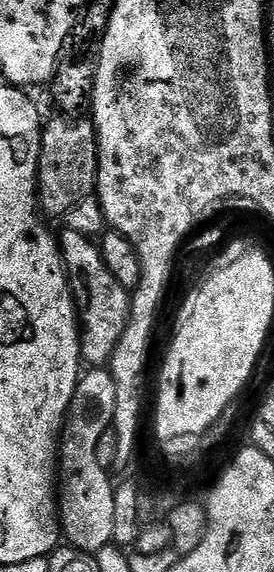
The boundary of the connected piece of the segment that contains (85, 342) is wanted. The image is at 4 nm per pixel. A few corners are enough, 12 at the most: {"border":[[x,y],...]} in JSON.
{"border":[[58,236],[76,301],[80,359],[109,363],[132,317],[132,297],[97,241]]}

